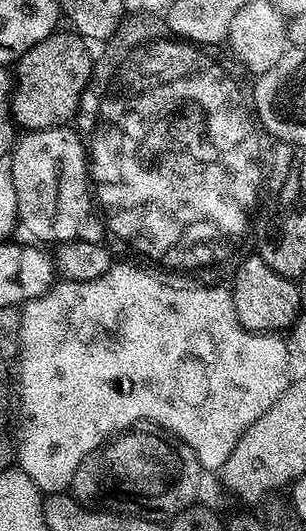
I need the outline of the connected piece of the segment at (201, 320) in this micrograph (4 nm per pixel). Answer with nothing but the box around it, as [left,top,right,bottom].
[18,262,290,495]

